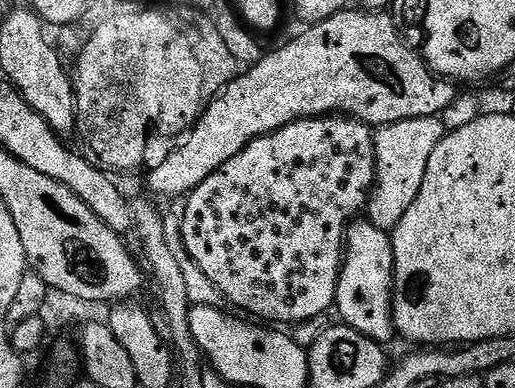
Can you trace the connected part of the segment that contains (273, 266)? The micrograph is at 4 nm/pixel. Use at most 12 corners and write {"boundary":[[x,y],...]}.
{"boundary":[[302,118],[187,195],[190,259],[288,328],[335,307],[373,127]]}

